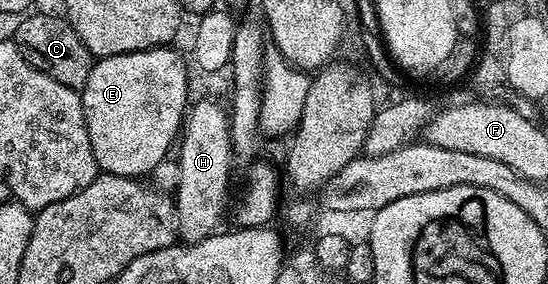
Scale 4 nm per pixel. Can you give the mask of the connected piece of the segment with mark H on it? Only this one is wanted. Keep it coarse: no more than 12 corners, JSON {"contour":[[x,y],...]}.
{"contour":[[219,102],[181,128],[179,238],[220,229],[231,180],[231,120]]}

